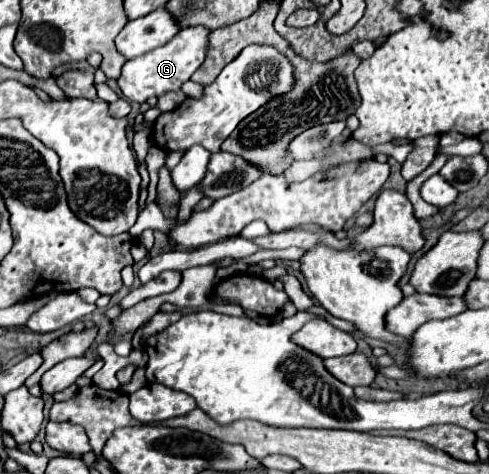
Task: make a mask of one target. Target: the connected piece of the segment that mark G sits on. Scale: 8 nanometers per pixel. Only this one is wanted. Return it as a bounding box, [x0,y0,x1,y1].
[117,26,209,102]

